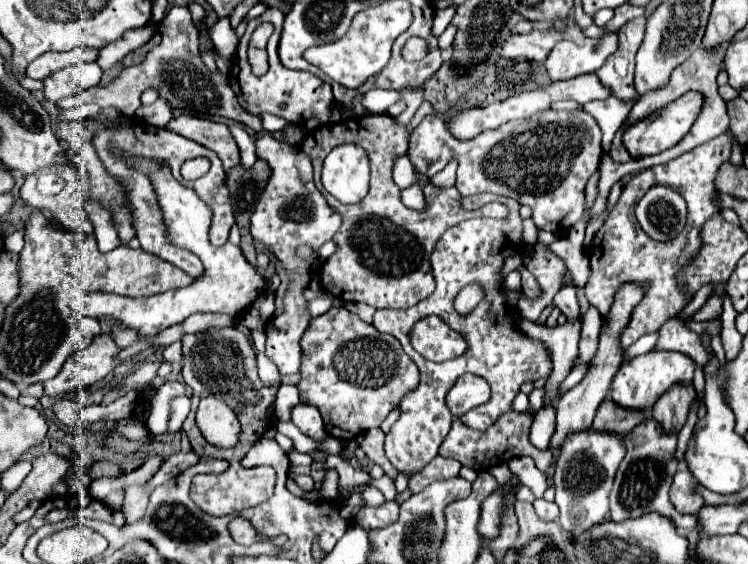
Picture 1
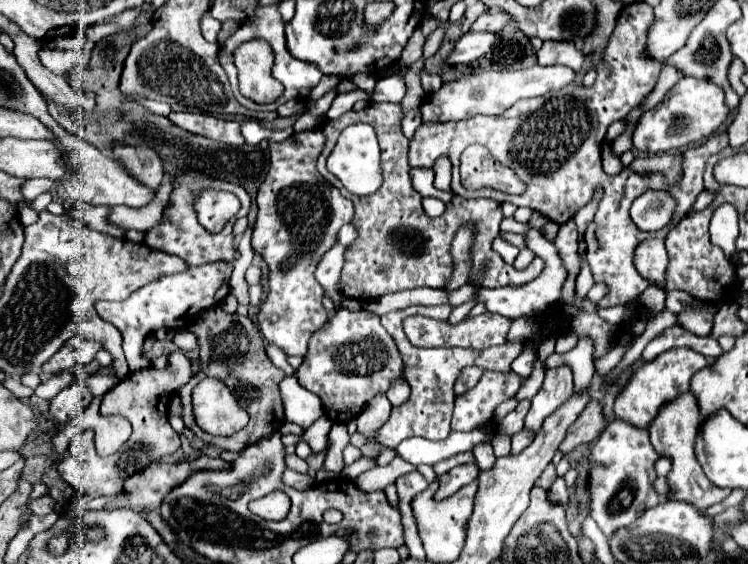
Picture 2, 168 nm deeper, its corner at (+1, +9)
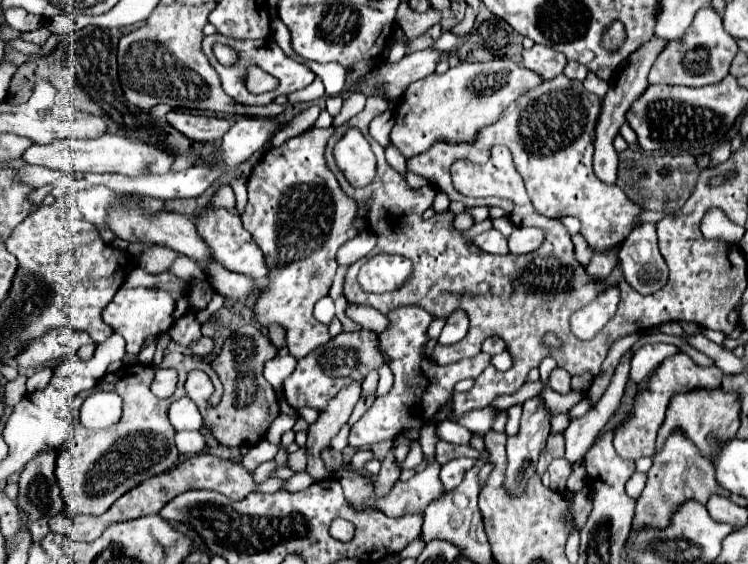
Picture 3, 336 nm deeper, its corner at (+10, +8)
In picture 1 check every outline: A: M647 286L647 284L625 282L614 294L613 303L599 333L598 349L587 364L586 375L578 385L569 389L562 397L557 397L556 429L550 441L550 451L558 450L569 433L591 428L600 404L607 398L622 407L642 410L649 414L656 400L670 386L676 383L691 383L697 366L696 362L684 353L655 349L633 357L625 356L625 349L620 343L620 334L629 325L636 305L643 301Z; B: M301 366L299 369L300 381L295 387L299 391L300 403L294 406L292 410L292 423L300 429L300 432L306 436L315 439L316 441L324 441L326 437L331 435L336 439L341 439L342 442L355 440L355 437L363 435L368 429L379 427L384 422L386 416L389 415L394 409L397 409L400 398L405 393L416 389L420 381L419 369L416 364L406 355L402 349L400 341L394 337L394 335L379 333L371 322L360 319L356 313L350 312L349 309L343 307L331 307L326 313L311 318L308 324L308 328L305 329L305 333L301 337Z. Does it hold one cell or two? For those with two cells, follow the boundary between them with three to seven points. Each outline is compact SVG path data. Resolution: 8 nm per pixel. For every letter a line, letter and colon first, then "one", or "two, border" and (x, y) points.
A: two, border (625, 356), (612, 377), (608, 397)
B: two, border (301, 402), (312, 404), (317, 409), (324, 425), (324, 430), (328, 435)

